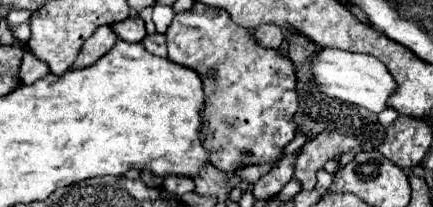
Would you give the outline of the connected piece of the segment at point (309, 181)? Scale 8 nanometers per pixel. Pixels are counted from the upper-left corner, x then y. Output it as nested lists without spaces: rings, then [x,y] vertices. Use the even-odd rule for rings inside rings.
[[[325,130],[315,140],[309,140],[295,164],[295,178],[301,180],[303,190],[313,190],[317,182],[317,170],[321,170],[329,160],[335,160],[337,156],[351,150],[353,146],[359,146],[359,140],[355,140],[355,136],[343,136],[333,130]]]

